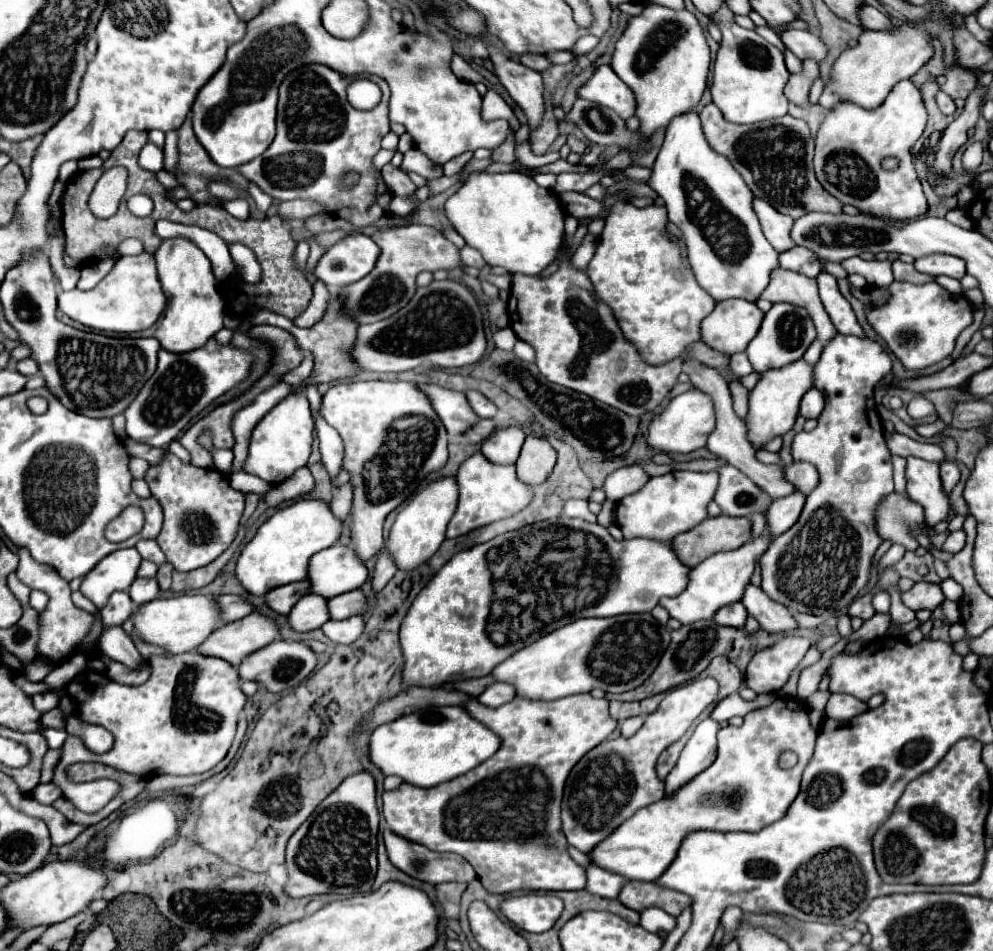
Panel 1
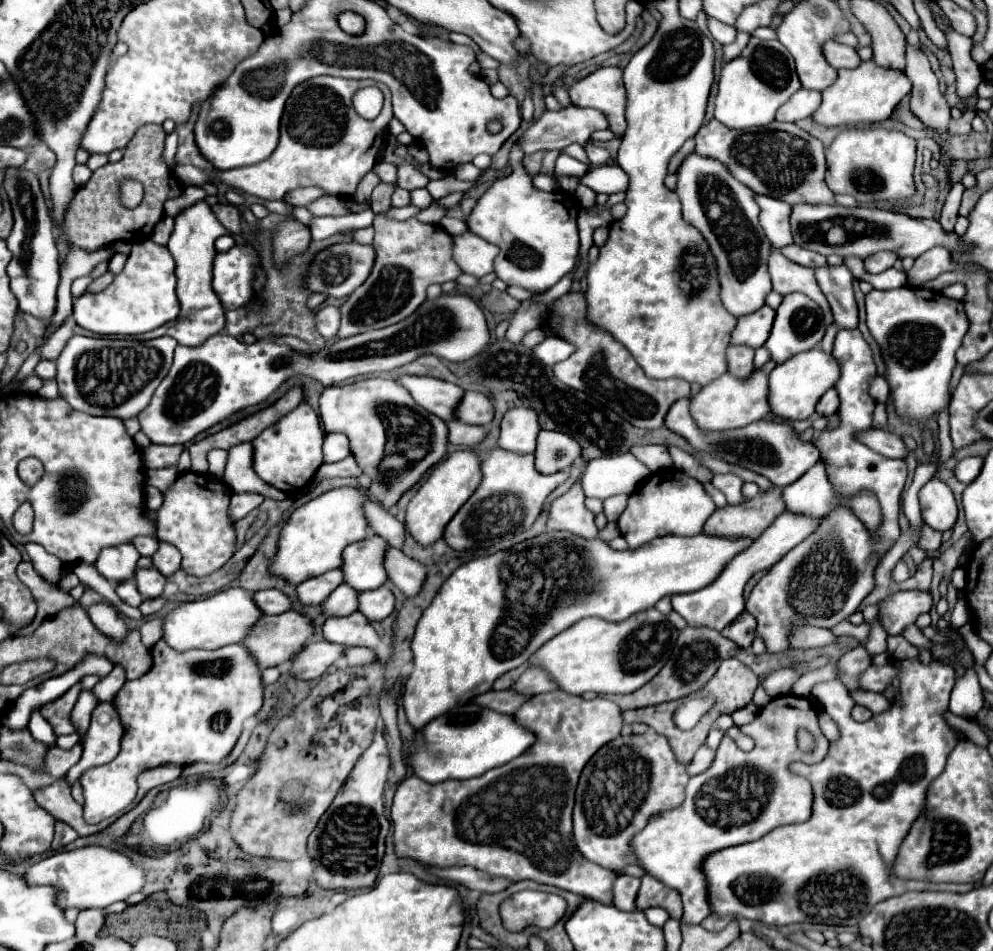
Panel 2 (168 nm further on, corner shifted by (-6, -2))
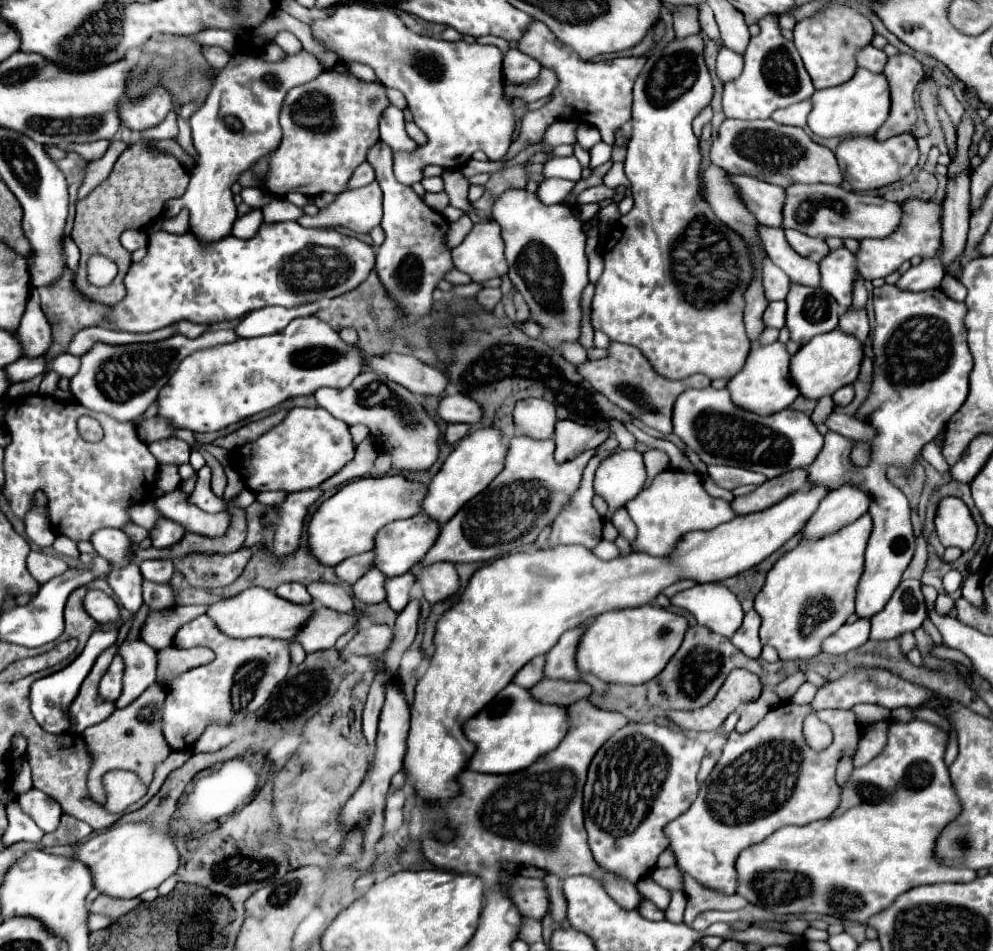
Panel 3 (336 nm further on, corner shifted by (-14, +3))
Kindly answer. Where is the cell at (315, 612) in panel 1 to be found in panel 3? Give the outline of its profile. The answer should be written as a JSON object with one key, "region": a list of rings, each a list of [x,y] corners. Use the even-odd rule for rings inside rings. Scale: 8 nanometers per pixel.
{"region":[[[372,568],[368,570],[368,574],[364,574],[354,586],[352,586],[352,594],[356,600],[364,602],[364,604],[378,604],[384,600],[384,582],[386,582],[386,576]]]}

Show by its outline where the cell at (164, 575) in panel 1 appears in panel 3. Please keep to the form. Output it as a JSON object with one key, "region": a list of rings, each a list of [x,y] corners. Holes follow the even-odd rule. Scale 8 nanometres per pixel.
{"region":[[[168,518],[158,520],[154,530],[150,530],[150,538],[152,538],[154,548],[170,548],[170,546],[178,544],[184,538],[184,534],[186,534],[186,530]]]}

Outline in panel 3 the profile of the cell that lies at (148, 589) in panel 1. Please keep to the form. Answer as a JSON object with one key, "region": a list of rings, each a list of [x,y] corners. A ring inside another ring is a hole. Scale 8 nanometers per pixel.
{"region":[[[144,560],[140,564],[140,572],[148,582],[168,584],[174,574],[174,566],[170,560]]]}

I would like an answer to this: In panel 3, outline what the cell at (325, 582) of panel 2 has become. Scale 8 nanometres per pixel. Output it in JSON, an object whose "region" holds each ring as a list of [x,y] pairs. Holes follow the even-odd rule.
{"region":[[[364,552],[340,562],[340,566],[334,566],[334,572],[338,580],[354,584],[360,576],[364,576],[372,568],[372,562],[374,562],[374,552]]]}

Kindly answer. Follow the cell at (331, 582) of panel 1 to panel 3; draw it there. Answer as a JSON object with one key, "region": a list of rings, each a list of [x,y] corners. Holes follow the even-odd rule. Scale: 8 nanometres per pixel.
{"region":[[[416,514],[406,520],[390,522],[374,538],[374,554],[376,554],[374,568],[378,568],[382,574],[386,574],[386,578],[394,578],[394,576],[408,572],[414,564],[418,564],[424,558],[424,554],[436,542],[438,532],[440,532],[440,526],[426,514]]]}

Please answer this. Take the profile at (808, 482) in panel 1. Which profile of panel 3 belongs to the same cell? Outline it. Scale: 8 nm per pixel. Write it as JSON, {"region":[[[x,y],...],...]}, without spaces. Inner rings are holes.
{"region":[[[712,386],[682,392],[674,404],[672,424],[674,434],[682,438],[690,450],[696,450],[702,462],[740,466],[760,472],[766,478],[808,468],[824,446],[824,436],[804,412],[786,408],[770,416],[758,416],[732,406],[728,390],[714,390]]]}

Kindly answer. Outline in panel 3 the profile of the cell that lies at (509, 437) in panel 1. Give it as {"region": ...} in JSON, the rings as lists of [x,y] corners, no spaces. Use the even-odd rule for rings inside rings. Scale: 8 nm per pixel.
{"region":[[[526,398],[516,402],[514,424],[522,436],[534,440],[546,440],[554,434],[556,410],[550,402],[540,398]]]}

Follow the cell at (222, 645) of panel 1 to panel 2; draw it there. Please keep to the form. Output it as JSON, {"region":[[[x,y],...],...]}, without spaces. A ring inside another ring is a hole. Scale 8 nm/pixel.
{"region":[[[286,611],[284,615],[272,615],[272,617],[266,615],[260,621],[260,627],[256,627],[256,631],[252,631],[252,635],[248,635],[248,639],[244,641],[244,647],[248,647],[252,651],[252,655],[256,655],[256,661],[260,663],[260,667],[266,669],[266,667],[282,665],[282,663],[294,659],[312,637],[314,637],[312,619],[298,611]]]}

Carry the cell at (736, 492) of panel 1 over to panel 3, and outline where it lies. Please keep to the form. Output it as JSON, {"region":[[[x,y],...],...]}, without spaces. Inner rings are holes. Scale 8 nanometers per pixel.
{"region":[[[708,466],[708,474],[720,488],[726,488],[726,490],[734,490],[736,486],[742,486],[742,484],[760,486],[766,480],[764,474],[756,474],[738,466]]]}

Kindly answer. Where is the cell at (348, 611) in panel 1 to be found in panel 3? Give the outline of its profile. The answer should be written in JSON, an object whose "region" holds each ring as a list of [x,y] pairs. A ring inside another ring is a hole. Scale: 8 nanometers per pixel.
{"region":[[[406,572],[400,578],[390,578],[384,588],[386,588],[386,602],[394,612],[404,610],[404,606],[410,602],[410,588],[414,586],[414,574]]]}

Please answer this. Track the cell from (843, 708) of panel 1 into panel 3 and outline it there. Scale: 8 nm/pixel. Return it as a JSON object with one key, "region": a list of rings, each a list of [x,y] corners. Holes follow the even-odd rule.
{"region":[[[856,704],[852,708],[852,712],[856,714],[856,720],[862,726],[868,726],[868,724],[882,722],[882,720],[890,718],[890,710],[884,708],[884,706],[878,706],[878,704]]]}

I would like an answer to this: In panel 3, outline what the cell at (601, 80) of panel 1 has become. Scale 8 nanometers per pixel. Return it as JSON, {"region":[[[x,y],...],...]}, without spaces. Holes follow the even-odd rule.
{"region":[[[534,20],[524,36],[518,42],[518,50],[540,60],[542,66],[554,68],[558,74],[558,88],[552,92],[552,100],[542,106],[540,110],[528,112],[522,118],[520,136],[516,142],[512,142],[508,154],[504,160],[514,158],[520,150],[524,150],[528,144],[536,144],[542,140],[544,130],[554,124],[556,120],[572,120],[578,124],[590,124],[600,130],[602,140],[606,144],[614,144],[616,130],[620,130],[622,124],[630,120],[630,106],[632,106],[632,84],[636,76],[640,74],[646,58],[612,58],[604,62],[582,62],[568,46],[556,40],[556,36],[544,26],[542,22]]]}

